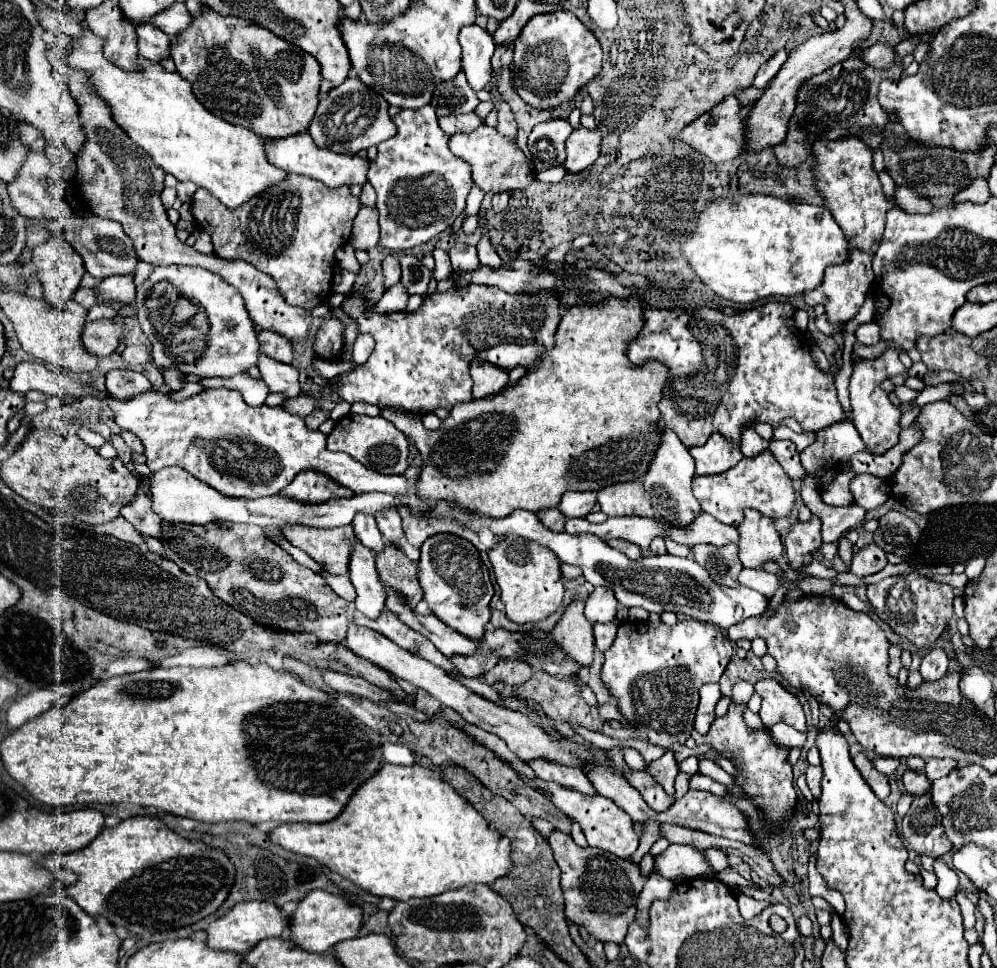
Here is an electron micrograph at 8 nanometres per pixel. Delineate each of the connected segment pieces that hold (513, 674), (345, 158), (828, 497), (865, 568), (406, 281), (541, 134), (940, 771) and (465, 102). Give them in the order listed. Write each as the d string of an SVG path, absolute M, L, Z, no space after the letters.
M500 658L500 662L492 670L482 674L482 682L488 686L494 686L496 682L518 686L518 684L526 682L530 676L532 676L532 668L526 662Z
M306 132L268 142L266 144L266 154L268 154L270 164L274 164L274 166L278 166L286 172L304 174L304 176L310 176L314 180L320 180L328 188L338 188L338 186L344 186L344 184L346 186L352 186L352 184L364 186L364 182L366 182L368 160L360 158L358 154L336 154L332 150L322 150L314 144L314 140Z
M850 461L840 464L840 472L834 478L834 482L830 482L824 490L822 490L822 500L832 506L848 506L852 504L854 499L850 492L850 480L856 475Z
M870 544L852 556L848 572L856 574L856 576L872 576L872 574L880 572L886 564L888 564L886 554L876 544Z
M402 256L402 284L410 296L420 294L424 296L428 290L428 282L432 278L432 272L416 258L416 256Z
M554 118L534 126L528 138L528 150L532 154L536 172L560 166L564 162L564 142L572 134L572 130L574 128L570 126L570 122L562 118Z
M928 758L926 760L926 768L924 768L924 774L930 778L930 782L942 778L944 774L948 774L952 768L956 768L956 760L950 760L950 758Z
M460 72L456 78L452 78L450 82L440 84L434 90L434 98L432 98L432 106L434 108L444 108L452 114L468 114L478 106L478 98L474 94L474 90L468 86L464 74Z

